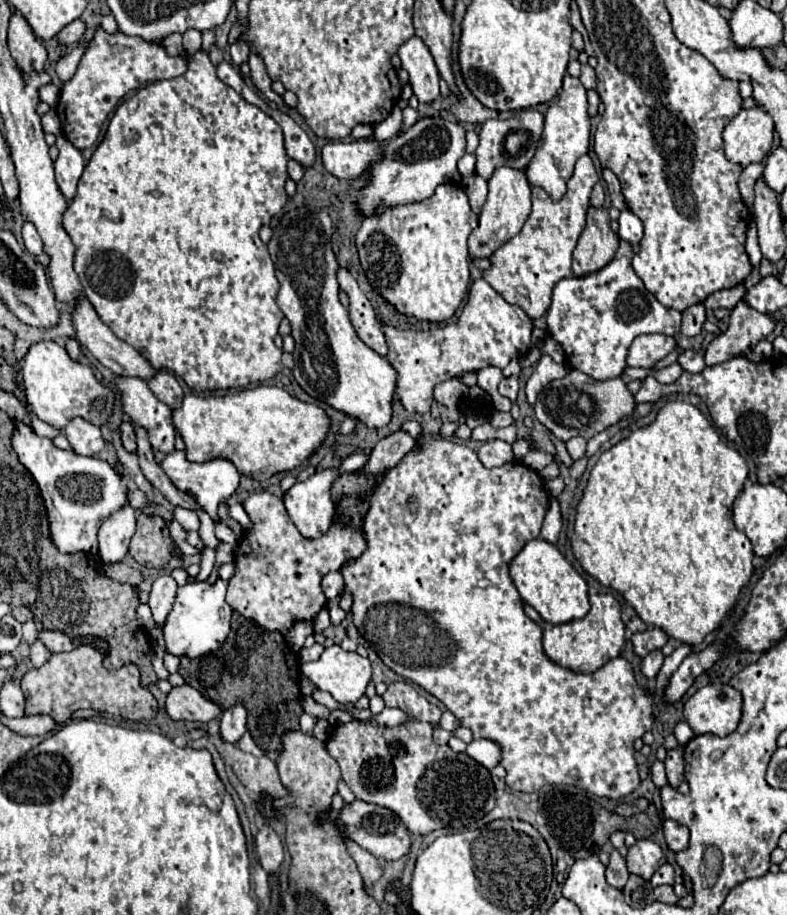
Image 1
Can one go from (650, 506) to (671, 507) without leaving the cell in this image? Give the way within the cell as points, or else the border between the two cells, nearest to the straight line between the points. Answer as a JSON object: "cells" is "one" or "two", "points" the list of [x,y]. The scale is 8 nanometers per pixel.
{"cells":"one","points":[[660,509]]}

